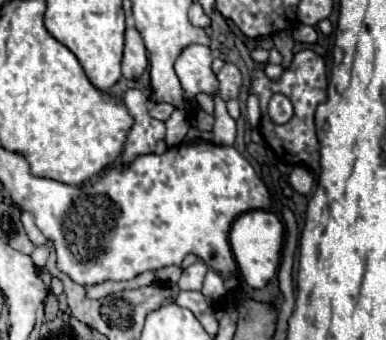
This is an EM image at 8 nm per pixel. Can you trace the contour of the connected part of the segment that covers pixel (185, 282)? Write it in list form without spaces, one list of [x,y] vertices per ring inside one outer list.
[[[198,260],[196,264],[184,268],[182,278],[178,282],[180,290],[202,290],[202,282],[204,282],[206,272],[208,272],[208,266],[202,260]]]

